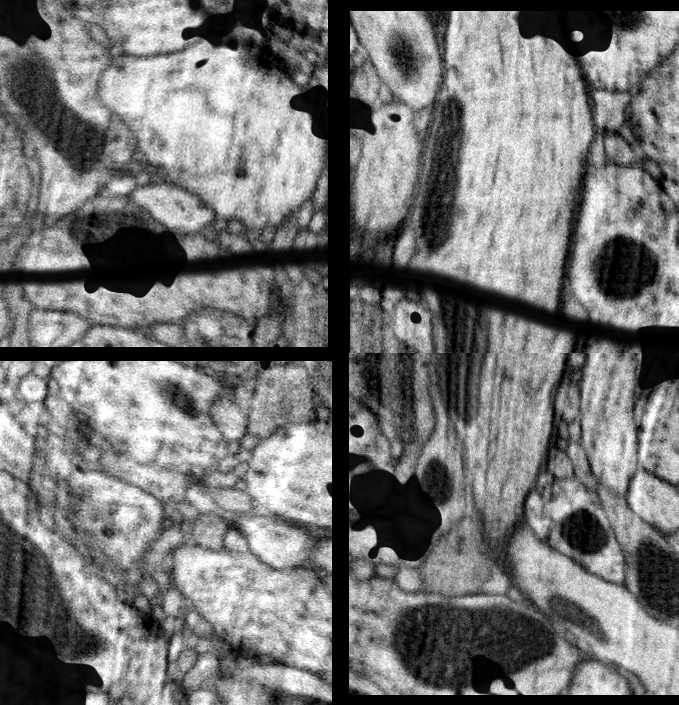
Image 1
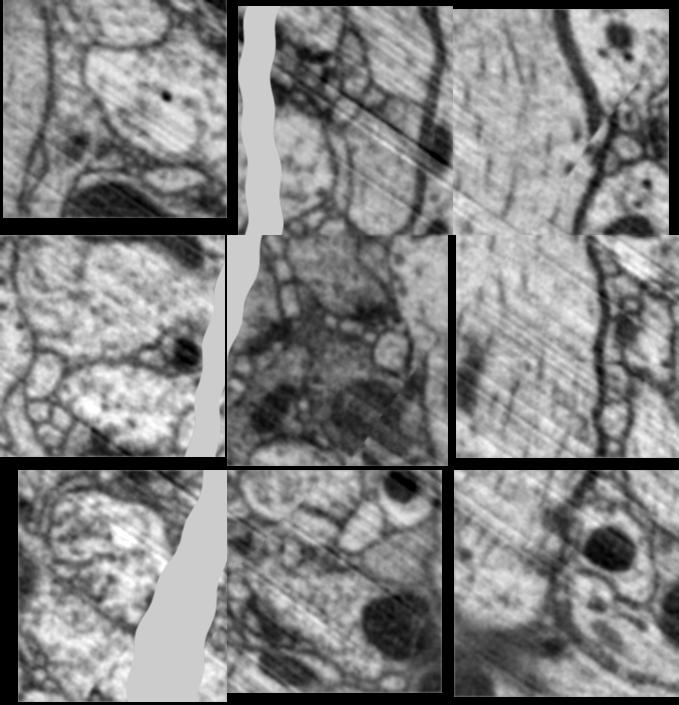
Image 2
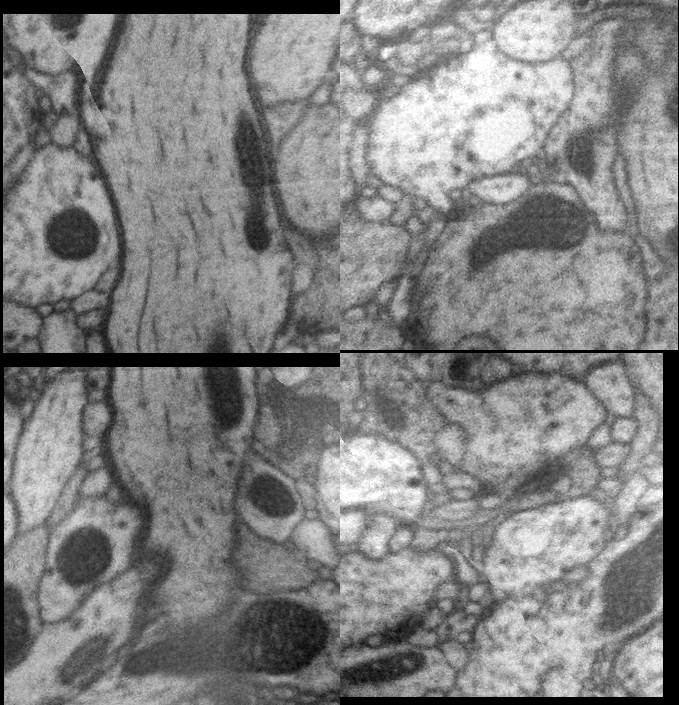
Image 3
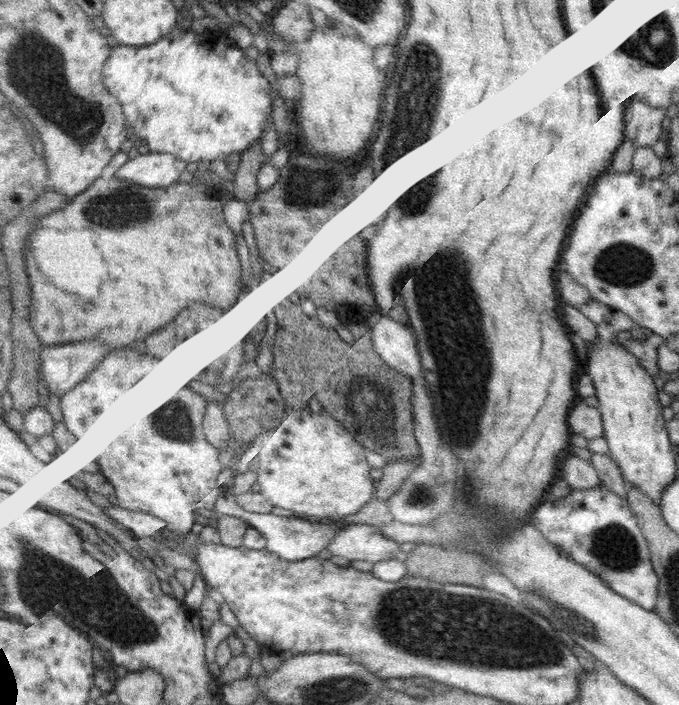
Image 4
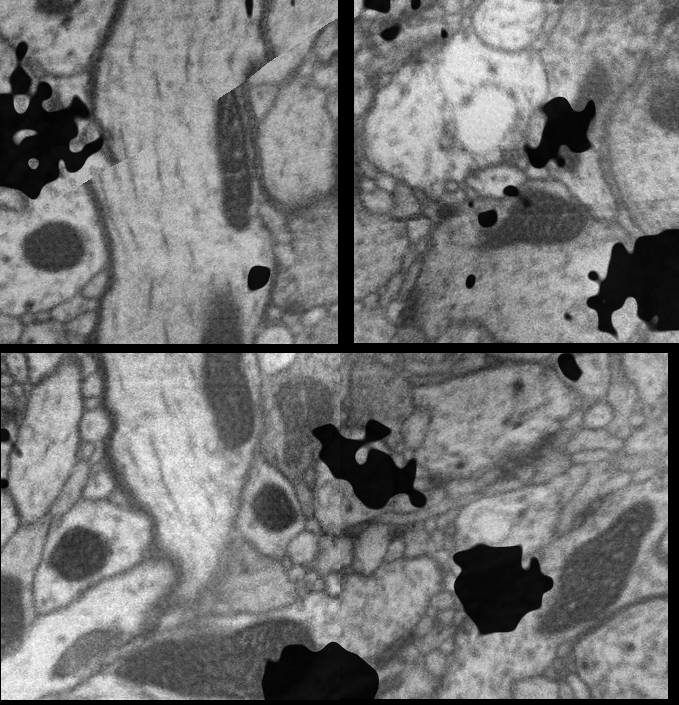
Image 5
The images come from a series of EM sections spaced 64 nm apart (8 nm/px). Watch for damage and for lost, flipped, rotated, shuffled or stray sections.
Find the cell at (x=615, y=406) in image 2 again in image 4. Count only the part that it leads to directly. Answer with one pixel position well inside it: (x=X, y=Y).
(x=583, y=421)

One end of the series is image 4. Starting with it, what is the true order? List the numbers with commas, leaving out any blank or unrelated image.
4, 1, 5, 3, 2

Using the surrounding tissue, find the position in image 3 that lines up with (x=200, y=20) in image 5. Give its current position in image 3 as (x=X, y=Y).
(x=191, y=47)

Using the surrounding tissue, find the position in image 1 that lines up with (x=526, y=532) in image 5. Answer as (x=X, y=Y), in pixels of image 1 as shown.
(x=91, y=527)

